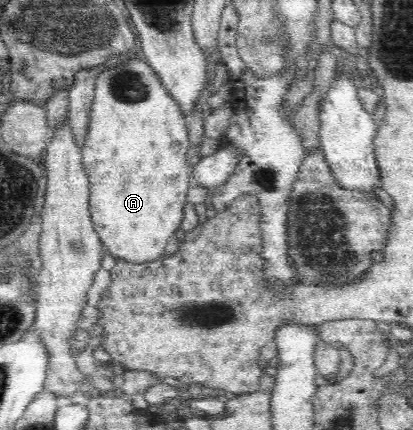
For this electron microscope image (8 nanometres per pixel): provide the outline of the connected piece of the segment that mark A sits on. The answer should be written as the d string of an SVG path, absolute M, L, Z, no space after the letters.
M138 58L123 61L115 65L115 67L105 68L96 78L94 88L94 100L90 111L89 125L85 134L85 141L82 143L82 164L87 172L89 180L89 213L95 228L95 232L99 234L101 243L106 249L106 253L111 254L115 259L123 259L129 263L145 263L165 257L165 247L167 242L174 235L177 228L180 227L184 219L183 207L187 203L187 191L189 187L189 174L192 173L192 166L187 161L187 151L189 151L190 141L188 136L188 127L186 125L187 118L181 112L179 104L175 98L165 90L161 84L161 79L157 73L153 71L150 65Z

